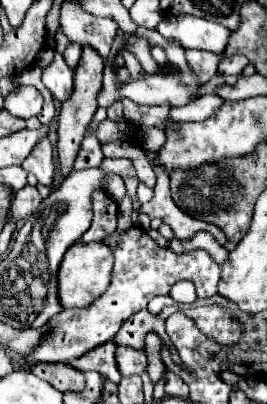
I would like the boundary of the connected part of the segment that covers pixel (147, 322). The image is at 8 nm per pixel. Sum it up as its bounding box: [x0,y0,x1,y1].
[114,305,178,357]

